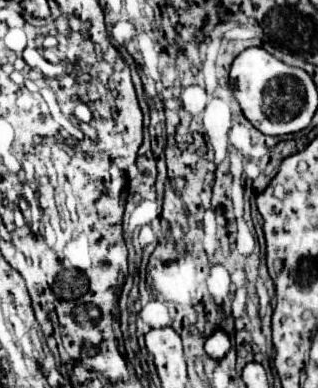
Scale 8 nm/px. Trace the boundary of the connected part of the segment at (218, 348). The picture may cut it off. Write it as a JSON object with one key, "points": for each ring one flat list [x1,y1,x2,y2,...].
{"points":[[216,327,208,335,208,339,204,343,204,349,206,349,208,357,212,357,216,361,224,359,228,355,228,351,230,351,230,337,228,337,228,333,222,327]]}

